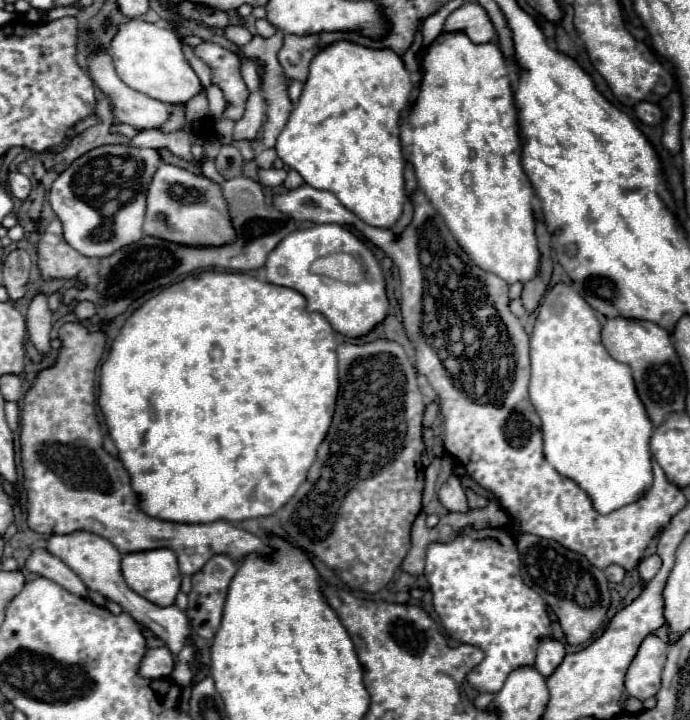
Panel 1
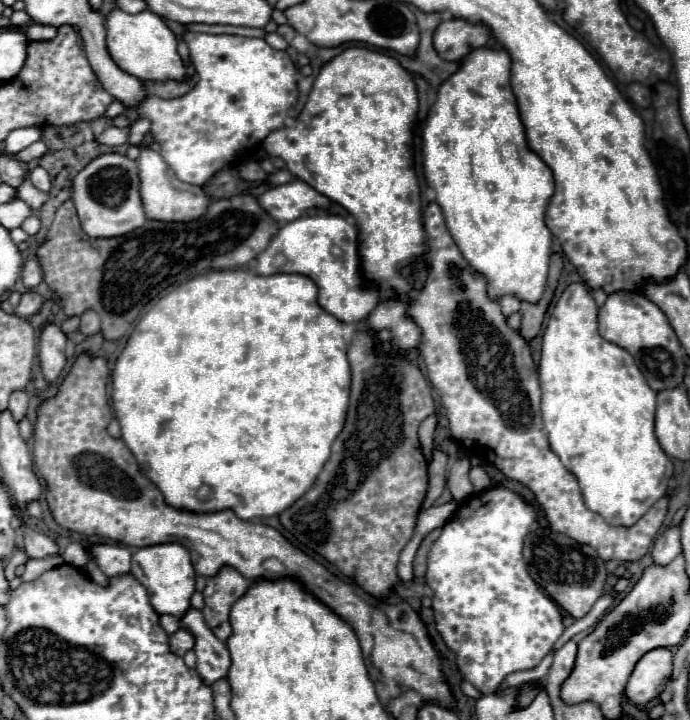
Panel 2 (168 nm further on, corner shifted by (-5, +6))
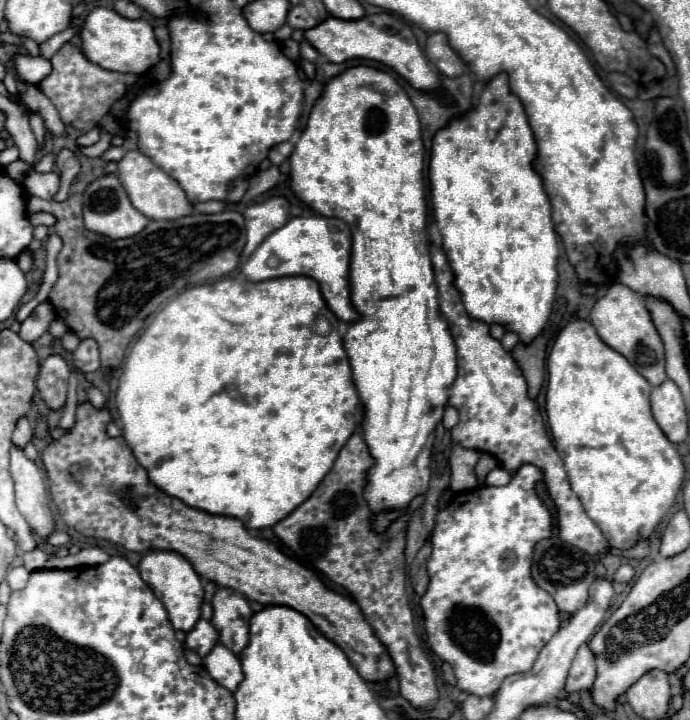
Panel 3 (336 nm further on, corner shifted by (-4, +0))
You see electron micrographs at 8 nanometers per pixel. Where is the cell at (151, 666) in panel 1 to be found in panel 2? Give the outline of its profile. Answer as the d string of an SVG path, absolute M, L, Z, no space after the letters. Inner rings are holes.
M180 629L174 635L170 635L170 647L176 651L176 655L184 655L194 647L194 635L188 629Z

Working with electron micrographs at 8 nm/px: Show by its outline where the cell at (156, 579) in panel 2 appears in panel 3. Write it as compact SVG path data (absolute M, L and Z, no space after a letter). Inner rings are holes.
M149 551L137 565L143 581L147 581L147 585L153 589L155 597L159 597L159 601L163 601L167 613L169 613L169 621L175 629L181 631L191 631L193 625L199 619L201 613L201 603L203 603L203 587L201 587L201 579L195 573L193 565L175 551Z

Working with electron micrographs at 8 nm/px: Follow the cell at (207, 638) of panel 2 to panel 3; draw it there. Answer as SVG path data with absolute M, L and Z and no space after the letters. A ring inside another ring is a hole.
M221 643L215 645L207 657L203 657L203 667L219 685L229 691L235 691L243 679L239 657Z

